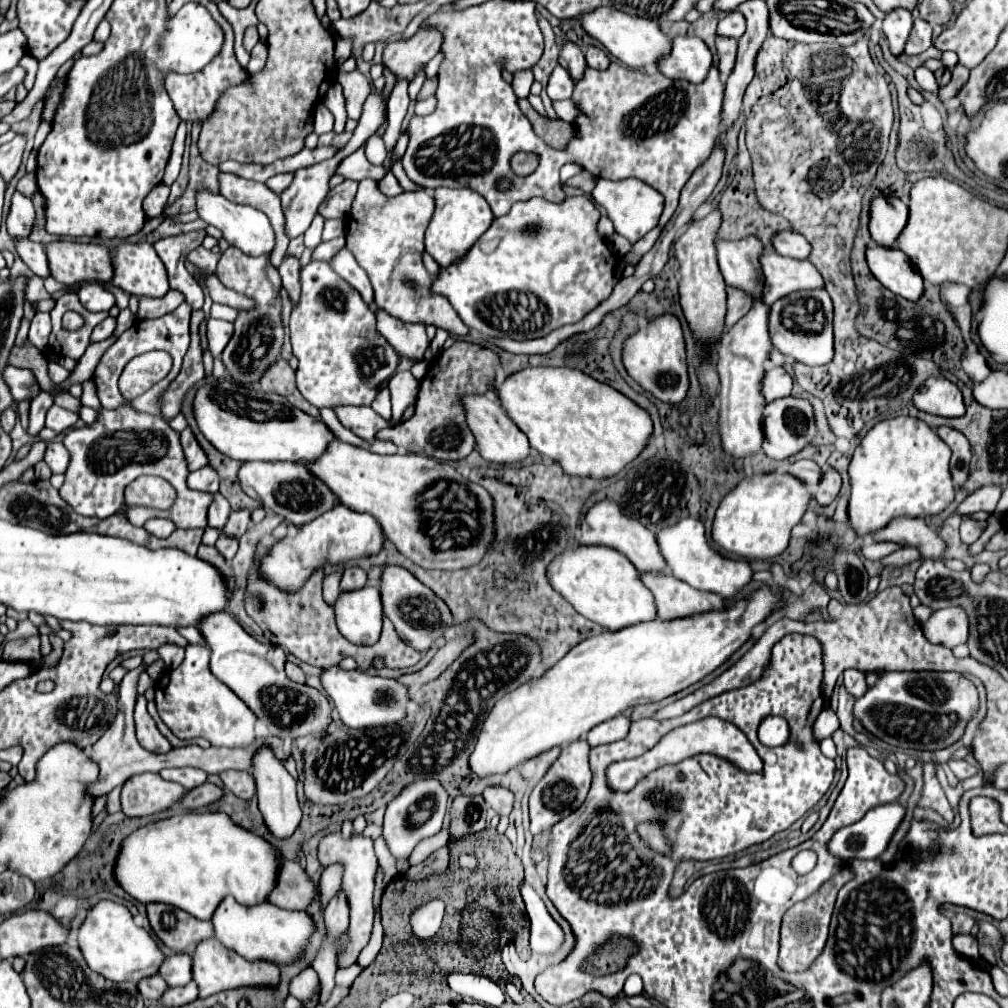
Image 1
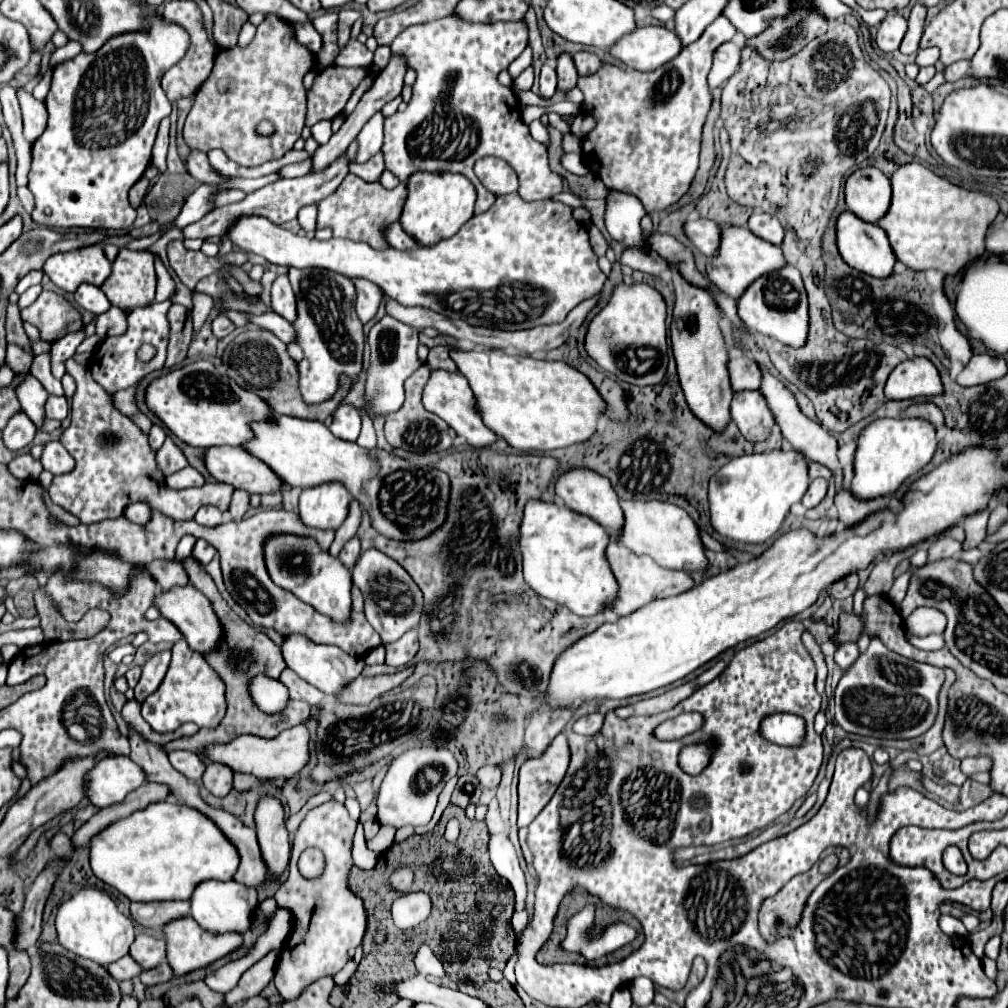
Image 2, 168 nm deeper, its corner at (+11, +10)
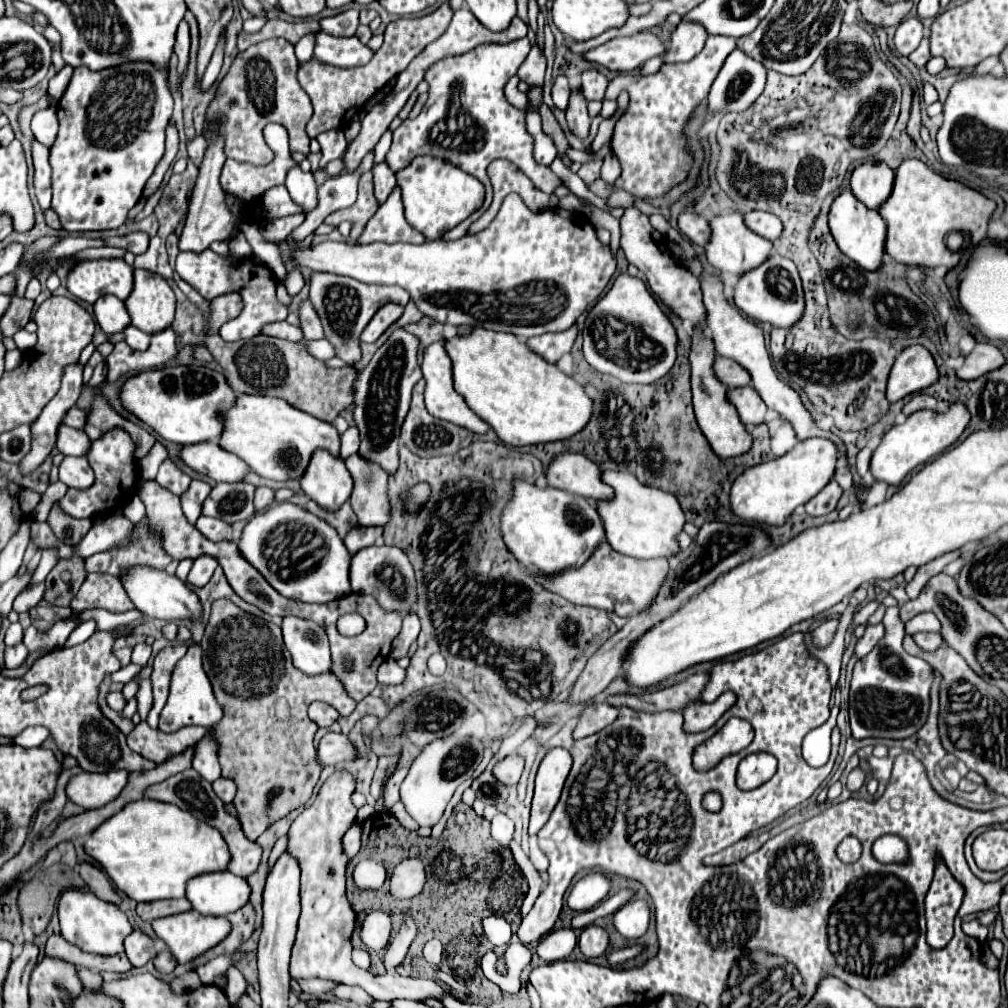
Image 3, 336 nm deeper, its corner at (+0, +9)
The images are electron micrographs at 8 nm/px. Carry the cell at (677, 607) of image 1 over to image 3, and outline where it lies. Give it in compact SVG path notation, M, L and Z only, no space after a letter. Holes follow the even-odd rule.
M603 542L599 544L599 548L595 548L593 556L589 556L587 562L577 570L567 570L559 576L539 576L539 574L529 576L535 578L537 584L547 588L549 592L559 594L573 604L603 608L617 616L633 616L653 602L659 586L667 576L667 570L669 570L667 560L639 560L623 556L615 552L607 542Z

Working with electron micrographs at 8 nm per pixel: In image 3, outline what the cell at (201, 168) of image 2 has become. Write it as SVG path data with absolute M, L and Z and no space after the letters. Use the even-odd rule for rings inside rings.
M197 134L193 140L187 142L187 152L189 152L189 158L199 166L201 160L203 160L203 154L205 154L205 148L207 148L207 142L201 134Z

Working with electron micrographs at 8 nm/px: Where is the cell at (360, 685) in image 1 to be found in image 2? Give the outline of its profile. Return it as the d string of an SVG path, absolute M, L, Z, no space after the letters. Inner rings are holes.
M288 635L284 637L284 645L282 645L282 655L286 665L296 671L304 681L308 681L310 685L314 685L316 689L320 689L322 693L330 695L330 697L340 697L340 691L344 691L344 687L356 679L364 667L362 659L358 657L350 657L348 653L340 651L336 645L322 645L322 643L314 643L304 635Z

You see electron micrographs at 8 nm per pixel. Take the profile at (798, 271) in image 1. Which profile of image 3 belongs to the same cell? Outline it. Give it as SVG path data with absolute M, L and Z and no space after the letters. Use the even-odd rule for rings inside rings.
M739 212L713 216L709 220L709 226L711 226L711 236L709 236L709 242L705 244L705 256L707 256L707 262L713 268L721 270L721 272L729 272L729 274L741 276L743 272L747 272L747 270L757 268L759 264L763 264L769 258L769 254L771 254L773 244L769 240L763 240L755 232L751 232L745 226L743 216Z

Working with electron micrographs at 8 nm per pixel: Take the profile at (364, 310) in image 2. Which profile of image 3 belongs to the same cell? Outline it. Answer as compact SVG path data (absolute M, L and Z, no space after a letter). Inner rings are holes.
M387 304L387 306L383 306L383 308L371 318L371 322L367 324L367 328L361 332L361 342L367 342L367 344L377 342L379 336L381 336L393 322L397 322L397 320L401 318L401 314L403 314L403 308L399 308L397 304Z

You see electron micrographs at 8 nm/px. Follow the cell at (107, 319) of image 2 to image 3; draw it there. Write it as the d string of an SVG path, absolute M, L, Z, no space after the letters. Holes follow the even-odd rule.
M129 326L123 334L125 334L125 342L131 348L135 348L135 350L147 350L149 348L149 338L141 330L137 330L135 326Z

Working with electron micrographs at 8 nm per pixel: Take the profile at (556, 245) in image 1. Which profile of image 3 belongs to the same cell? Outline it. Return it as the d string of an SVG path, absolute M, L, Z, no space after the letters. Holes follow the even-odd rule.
M509 194L503 200L497 216L485 230L453 242L433 240L419 246L405 242L375 242L367 246L323 242L311 248L295 246L291 256L299 266L307 266L315 272L351 276L367 284L397 284L411 294L413 302L425 316L441 324L451 324L455 328L479 326L493 332L509 332L521 338L571 328L581 312L601 296L615 272L615 256L611 248L597 240L593 224L583 214L561 208L531 212L515 194Z

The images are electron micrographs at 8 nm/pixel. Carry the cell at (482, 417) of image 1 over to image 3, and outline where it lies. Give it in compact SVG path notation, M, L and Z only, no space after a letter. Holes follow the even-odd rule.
M443 340L441 342L433 342L423 350L423 362L421 362L421 372L425 378L425 406L427 412L435 418L453 422L461 428L467 428L475 434L485 434L489 430L489 424L483 422L469 406L467 402L453 390L453 374L451 374L451 360L447 358L447 352L443 348Z

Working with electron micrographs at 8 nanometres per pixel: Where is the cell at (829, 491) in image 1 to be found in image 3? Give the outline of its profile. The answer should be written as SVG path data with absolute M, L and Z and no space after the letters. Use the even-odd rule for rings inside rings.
M831 480L817 496L813 496L813 498L805 504L805 512L807 512L809 516L829 514L831 510L835 510L835 506L837 506L841 494L843 494L841 486L839 486L835 480Z

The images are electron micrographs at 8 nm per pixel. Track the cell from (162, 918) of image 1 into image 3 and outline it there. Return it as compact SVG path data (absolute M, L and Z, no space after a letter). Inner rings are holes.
M187 898L155 900L155 902L147 902L147 904L137 904L137 914L147 922L151 922L155 918L171 916L171 914L181 914L187 910L191 910L191 904L187 902Z

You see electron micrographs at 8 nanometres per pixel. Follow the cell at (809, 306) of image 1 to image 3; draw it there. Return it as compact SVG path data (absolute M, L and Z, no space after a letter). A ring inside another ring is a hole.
M771 254L759 268L739 276L733 288L733 300L737 308L751 320L769 322L779 328L791 328L803 314L803 288L797 266L785 256Z

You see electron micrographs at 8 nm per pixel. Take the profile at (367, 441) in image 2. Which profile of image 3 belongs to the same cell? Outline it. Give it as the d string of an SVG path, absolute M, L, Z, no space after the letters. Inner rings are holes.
M359 454L349 456L345 460L345 464L347 464L347 470L351 472L353 480L357 482L349 502L353 506L353 512L359 518L359 524L361 526L385 526L385 524L389 524L391 508L389 508L389 498L387 498L387 474L377 464L371 464L369 460L361 458Z

